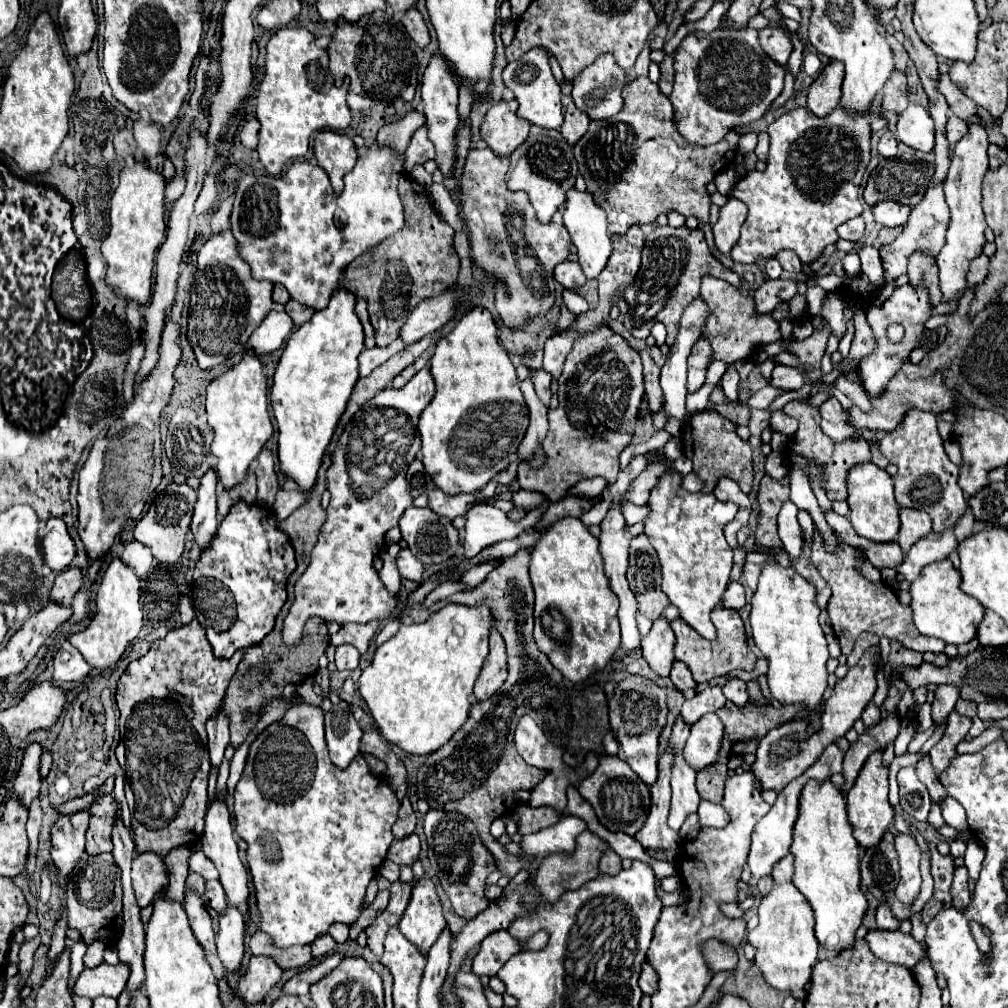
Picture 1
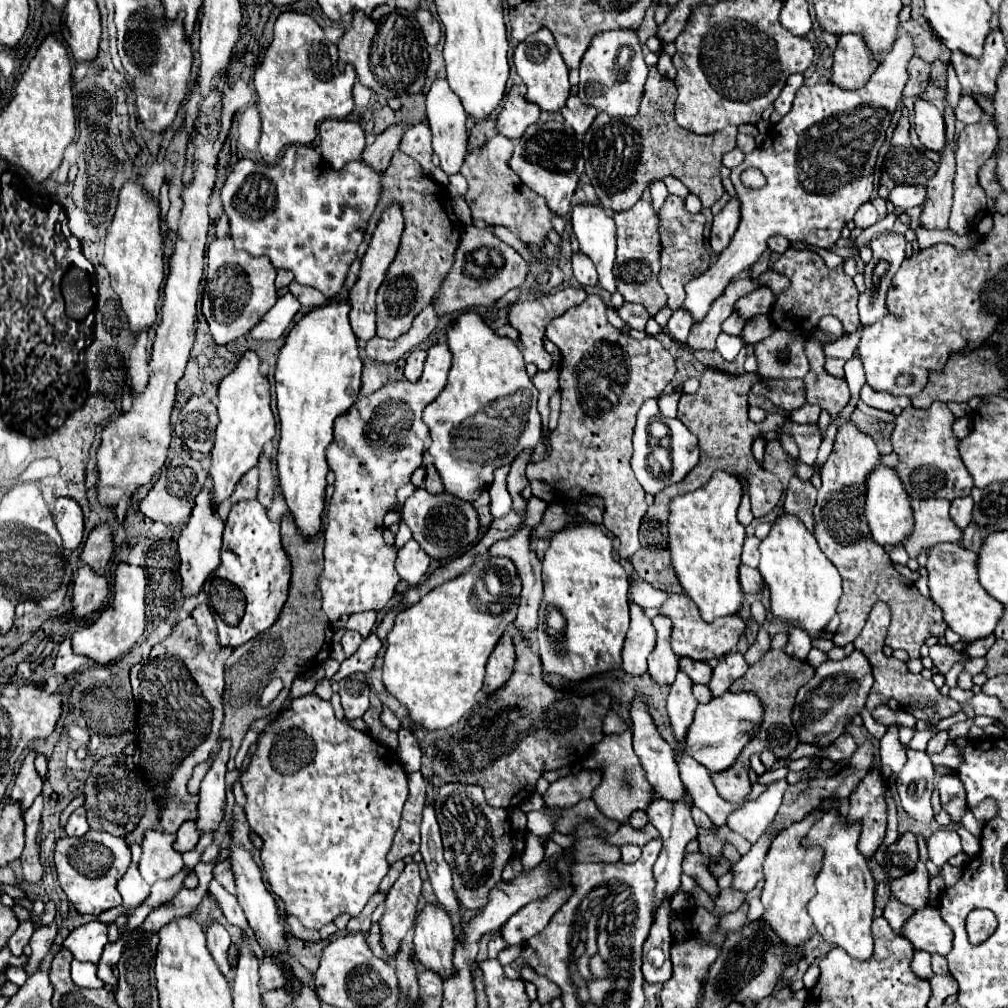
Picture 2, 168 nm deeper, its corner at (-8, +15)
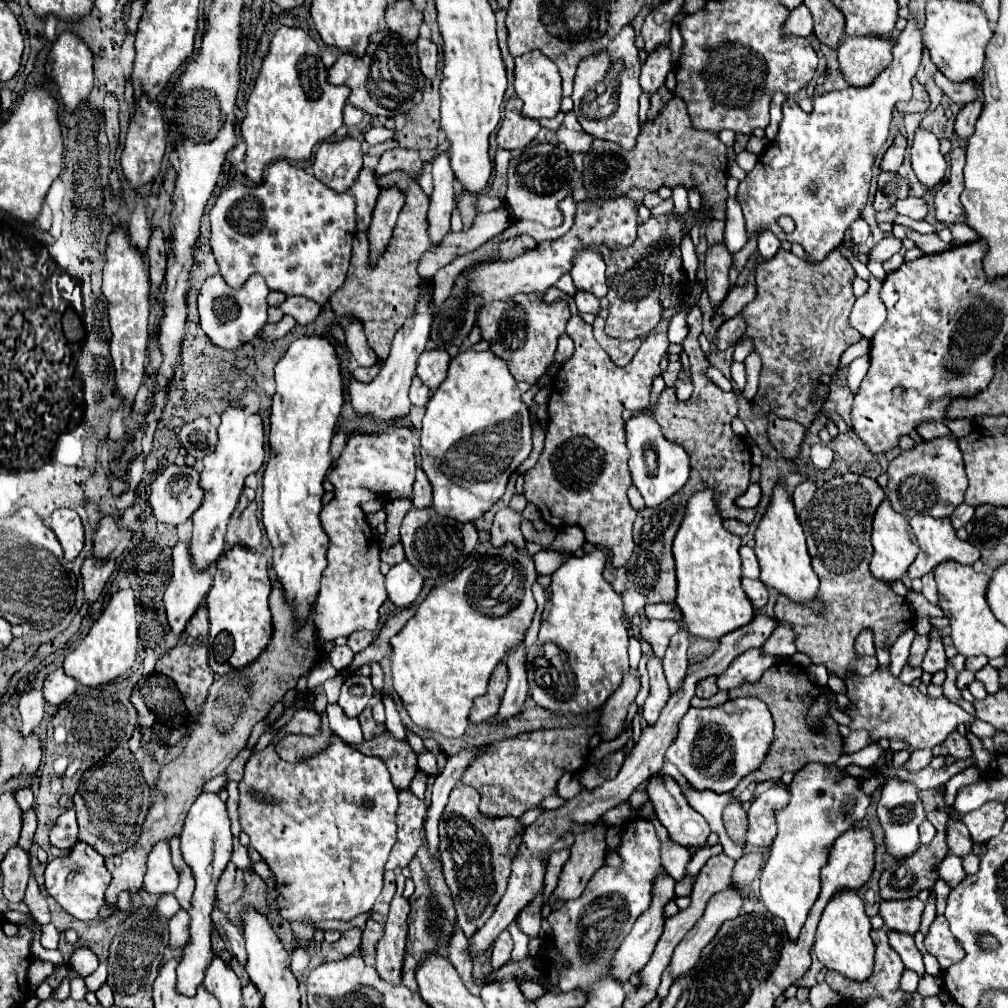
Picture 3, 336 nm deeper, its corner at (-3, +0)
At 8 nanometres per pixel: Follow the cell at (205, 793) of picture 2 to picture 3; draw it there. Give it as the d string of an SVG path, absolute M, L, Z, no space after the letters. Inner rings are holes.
M202 792L198 796L198 800L192 804L192 808L186 816L186 824L182 828L182 834L180 834L180 850L182 850L184 862L194 872L194 880L196 880L196 890L192 894L192 906L188 908L190 938L184 946L184 954L182 954L178 968L176 968L176 974L178 974L176 992L184 994L184 996L196 994L198 986L204 980L204 972L214 958L214 952L210 946L210 934L212 934L212 918L210 916L212 916L212 910L216 906L218 878L224 872L224 868L232 856L232 840L234 840L234 836L230 830L230 818L226 812L226 804L220 800L218 794Z

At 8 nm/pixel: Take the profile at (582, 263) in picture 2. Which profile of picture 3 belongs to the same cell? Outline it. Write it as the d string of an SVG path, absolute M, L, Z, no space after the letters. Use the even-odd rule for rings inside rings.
M576 292L574 298L580 314L598 314L600 312L600 300L596 296L590 296L590 292Z

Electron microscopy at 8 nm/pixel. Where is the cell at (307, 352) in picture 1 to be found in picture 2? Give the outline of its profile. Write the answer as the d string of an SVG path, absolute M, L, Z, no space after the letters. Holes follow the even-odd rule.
M331 301L323 307L309 311L287 335L285 345L281 347L275 371L275 395L277 395L277 411L281 419L281 439L277 451L277 471L281 493L289 505L289 511L295 517L301 533L315 535L321 529L321 513L323 513L323 497L327 487L327 459L325 449L333 439L333 423L339 415L347 413L347 409L355 403L361 389L361 359L357 337L349 325L349 309L347 301Z

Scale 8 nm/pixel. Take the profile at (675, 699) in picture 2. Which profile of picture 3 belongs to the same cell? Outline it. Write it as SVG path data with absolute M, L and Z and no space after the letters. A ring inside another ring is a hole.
M682 628L670 638L670 644L668 644L666 654L662 658L664 674L666 674L666 680L668 680L672 692L674 692L674 688L678 688L678 684L682 684L682 680L686 676L686 668L688 668L688 654L686 652L688 652L688 646L690 646L690 636Z

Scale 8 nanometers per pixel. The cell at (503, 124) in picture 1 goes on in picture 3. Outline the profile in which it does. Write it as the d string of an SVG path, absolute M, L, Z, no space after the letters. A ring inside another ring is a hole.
M512 96L506 102L504 120L496 134L496 142L500 148L506 148L506 150L526 148L536 138L538 130L540 130L538 120L522 116L522 100L518 96Z

